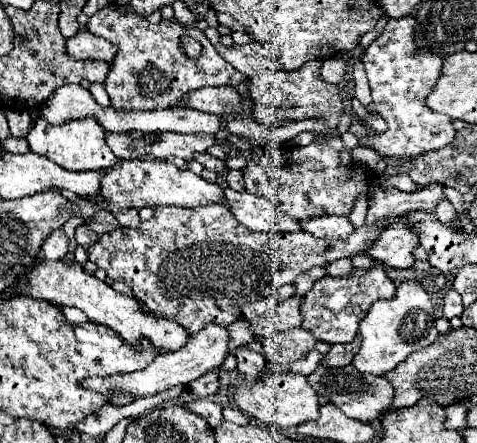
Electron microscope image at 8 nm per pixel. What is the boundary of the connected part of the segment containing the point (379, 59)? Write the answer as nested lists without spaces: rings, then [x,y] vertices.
[[[405,16],[399,20],[389,20],[383,34],[369,44],[363,54],[365,72],[369,78],[369,86],[373,92],[373,106],[385,118],[389,128],[381,134],[371,136],[371,148],[379,154],[391,156],[417,156],[429,150],[439,150],[453,142],[455,128],[453,120],[445,114],[431,110],[425,100],[427,94],[435,88],[445,56],[435,54],[431,50],[417,48],[415,30],[417,20],[413,16]]]

